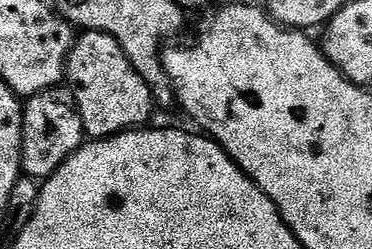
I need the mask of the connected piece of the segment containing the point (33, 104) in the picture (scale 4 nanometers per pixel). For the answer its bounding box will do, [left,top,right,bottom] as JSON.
[20,87,86,179]

